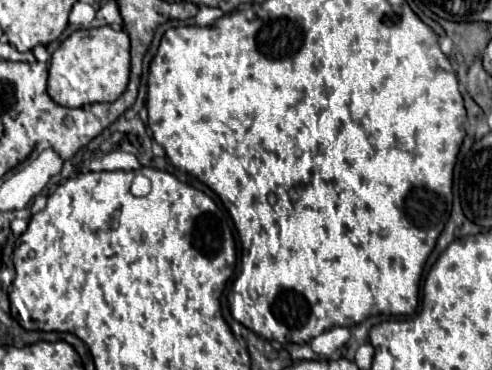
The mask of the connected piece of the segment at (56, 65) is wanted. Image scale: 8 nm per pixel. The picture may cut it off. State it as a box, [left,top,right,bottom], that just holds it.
[48,26,130,108]

